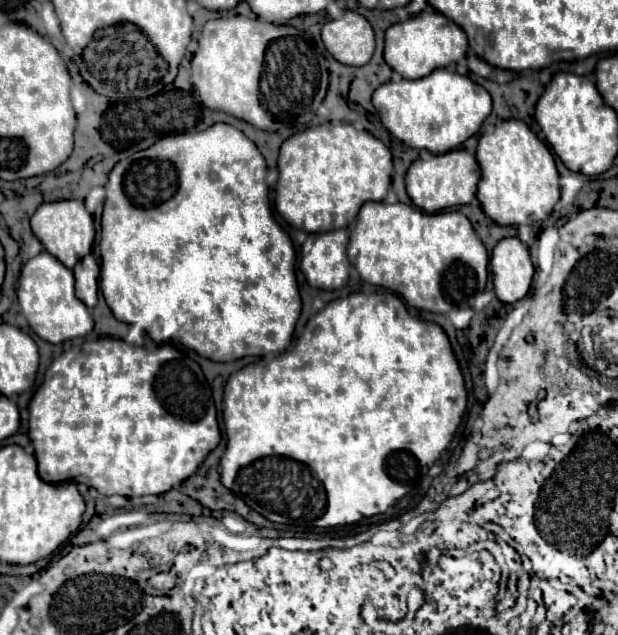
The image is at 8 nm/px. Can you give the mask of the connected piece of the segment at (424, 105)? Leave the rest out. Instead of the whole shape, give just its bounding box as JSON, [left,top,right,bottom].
[372,69,492,153]

